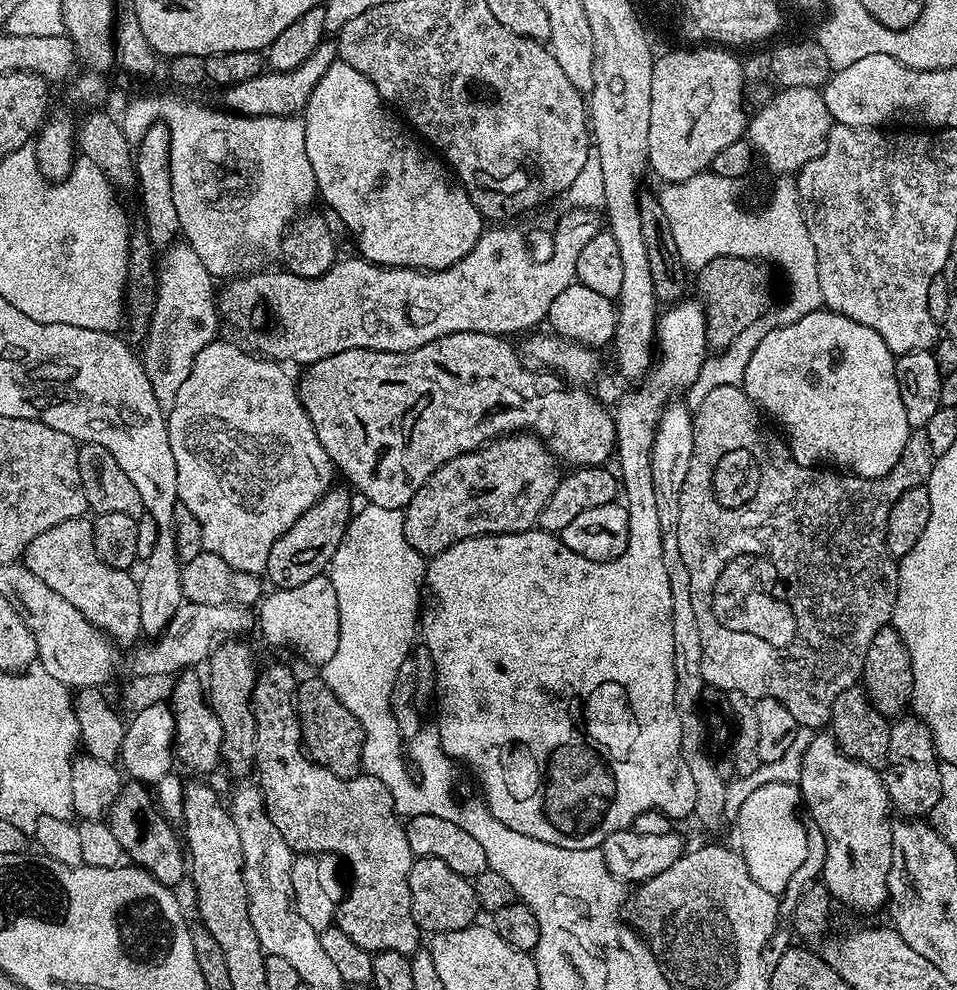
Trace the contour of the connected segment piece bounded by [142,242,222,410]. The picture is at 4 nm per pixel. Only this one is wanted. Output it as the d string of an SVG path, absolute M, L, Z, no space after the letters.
M177 242L163 253L158 264L156 305L148 324L148 334L142 341L144 369L150 378L150 386L154 386L154 398L158 398L158 406L162 409L174 406L178 386L186 382L186 374L190 374L198 350L202 350L209 339L208 332L216 332L222 325L212 284L213 276L206 266L202 266L202 258L194 254L187 242Z

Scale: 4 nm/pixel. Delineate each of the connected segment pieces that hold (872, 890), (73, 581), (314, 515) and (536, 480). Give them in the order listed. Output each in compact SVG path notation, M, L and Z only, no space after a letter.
M820 730L804 748L800 756L800 780L798 787L803 807L808 807L811 823L822 830L826 838L826 862L822 882L828 887L833 901L837 905L845 904L848 908L857 908L860 912L872 912L875 908L883 909L888 899L888 875L892 861L892 826L888 820L890 805L884 777L877 769L866 766L850 758L838 746L831 731Z
M91 519L67 520L58 526L50 526L46 534L38 534L38 538L26 546L22 563L31 574L70 602L75 610L81 611L117 649L131 649L141 639L137 577L131 571L106 566L106 562L98 558Z
M347 487L344 488L329 488L326 495L310 506L306 514L297 518L294 526L290 526L290 530L286 530L286 534L282 534L274 546L270 546L270 558L266 558L264 572L266 580L268 576L269 582L273 584L273 589L303 586L305 582L310 582L310 578L318 578L329 571L334 550L338 550L338 542L342 542L354 515L353 493Z
M518 432L491 444L450 458L403 509L406 542L425 558L475 536L504 532L531 532L537 527L542 506L558 486L562 468L552 451L534 435Z

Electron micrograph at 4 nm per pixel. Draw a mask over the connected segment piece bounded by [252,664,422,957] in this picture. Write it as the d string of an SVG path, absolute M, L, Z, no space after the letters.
M272 664L269 668L259 669L256 685L252 691L256 755L254 772L255 775L260 775L258 787L264 794L264 805L270 814L270 822L278 826L278 834L286 838L293 853L330 852L346 862L347 871L348 868L352 871L352 888L350 884L336 910L335 927L340 928L342 934L347 934L367 952L375 954L394 950L398 954L411 957L413 952L421 951L422 929L418 926L418 922L414 922L410 906L408 879L414 857L410 850L410 842L406 838L405 821L396 813L390 790L386 790L386 786L378 782L378 778L361 774L348 780L312 759L300 738L300 715L296 713L297 683L298 676L295 676L286 665Z

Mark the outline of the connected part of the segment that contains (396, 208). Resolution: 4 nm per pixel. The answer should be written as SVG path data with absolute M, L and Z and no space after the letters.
M337 58L330 70L322 74L302 113L306 158L310 158L314 170L319 199L324 199L340 215L360 247L359 255L372 264L383 264L386 268L448 268L474 250L486 221L474 202L470 202L464 185L453 179L435 155L427 156L420 149L421 141L391 114L374 82L366 74L358 74L344 60Z

